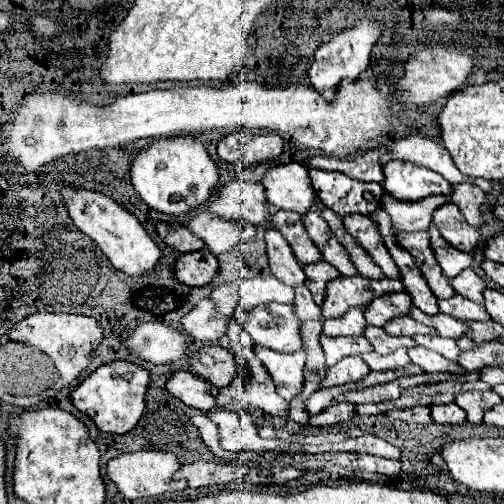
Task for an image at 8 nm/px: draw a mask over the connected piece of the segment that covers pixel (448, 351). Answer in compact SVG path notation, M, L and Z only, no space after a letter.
M416 335L414 339L418 341L418 345L422 345L422 347L426 347L426 349L432 349L432 351L444 355L444 357L450 359L450 361L458 361L458 359L460 359L462 349L458 347L458 343L456 343L454 339L446 339L446 337L440 337L440 335L436 335L436 337Z

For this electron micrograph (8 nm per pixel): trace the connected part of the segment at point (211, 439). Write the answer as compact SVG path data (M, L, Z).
M194 415L192 423L198 427L202 441L208 445L208 449L218 455L222 461L228 461L230 457L238 457L238 453L228 453L224 449L220 449L220 435L216 433L216 425L212 425L212 421L208 421L206 415Z

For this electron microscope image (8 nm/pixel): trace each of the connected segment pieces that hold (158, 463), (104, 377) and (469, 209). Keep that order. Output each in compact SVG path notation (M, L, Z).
M134 451L120 455L108 461L108 477L116 483L120 493L128 499L156 497L164 493L172 493L186 487L186 481L174 481L172 475L180 469L180 461L174 453L168 451Z
M114 361L98 367L90 377L86 377L70 395L76 409L88 413L94 423L108 433L128 433L136 427L136 421L144 413L144 393L148 391L150 371L136 363Z
M474 183L454 185L452 203L456 203L456 205L460 207L460 211L462 211L464 217L466 217L466 221L468 221L472 227L484 225L486 193L484 193L480 187L476 187Z

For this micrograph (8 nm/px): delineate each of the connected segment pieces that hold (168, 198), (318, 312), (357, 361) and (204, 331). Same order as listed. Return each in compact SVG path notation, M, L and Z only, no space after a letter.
M174 137L152 143L132 161L130 177L134 189L148 207L174 217L206 203L220 179L216 163L210 159L204 145L192 137Z
M296 285L294 291L296 291L296 301L294 301L296 315L302 321L308 321L308 319L320 319L320 321L324 321L322 309L312 301L312 293L304 285Z
M344 357L334 367L328 369L322 381L322 387L334 387L334 385L350 383L350 381L360 381L368 373L370 373L368 365L362 361L362 357Z
M204 299L190 313L182 317L182 327L188 335L196 339L204 339L210 333L210 319L232 319L232 317L220 315L216 303L212 299Z

